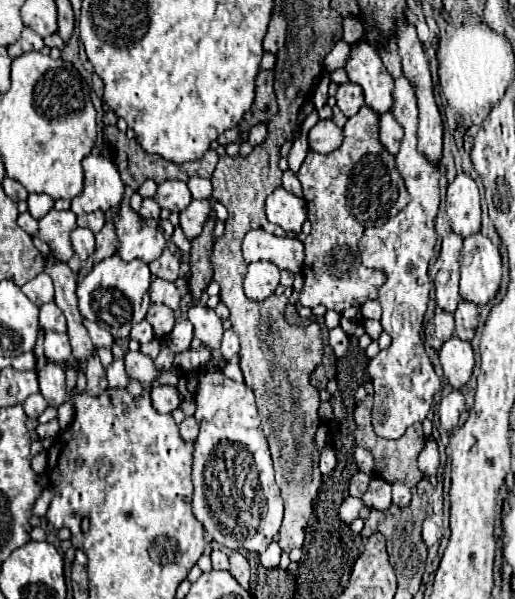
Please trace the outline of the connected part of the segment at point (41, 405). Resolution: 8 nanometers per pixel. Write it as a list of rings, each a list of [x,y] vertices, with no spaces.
[[[36,392],[36,394],[32,394],[30,398],[26,398],[26,402],[22,404],[24,406],[24,412],[30,416],[30,418],[38,418],[44,410],[46,410],[46,400],[42,398],[42,394],[40,392]]]

